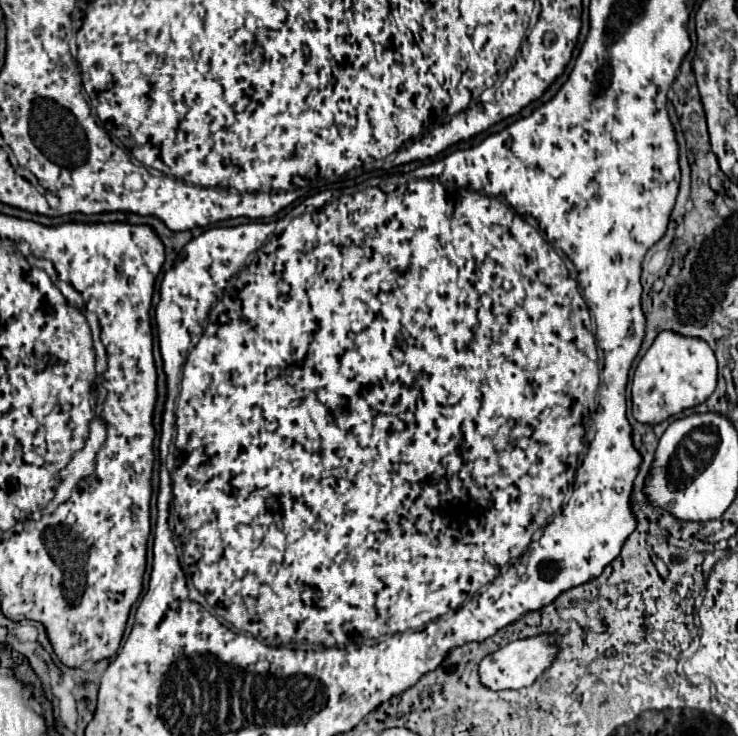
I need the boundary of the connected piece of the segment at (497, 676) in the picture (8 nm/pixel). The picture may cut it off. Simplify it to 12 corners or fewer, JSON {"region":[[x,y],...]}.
{"region":[[558,633],[512,641],[480,661],[492,691],[532,685],[558,655]]}

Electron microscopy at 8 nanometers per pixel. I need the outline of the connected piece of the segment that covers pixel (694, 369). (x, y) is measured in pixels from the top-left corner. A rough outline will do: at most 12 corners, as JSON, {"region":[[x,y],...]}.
{"region":[[660,331],[636,367],[632,415],[660,423],[716,389],[704,339]]}

